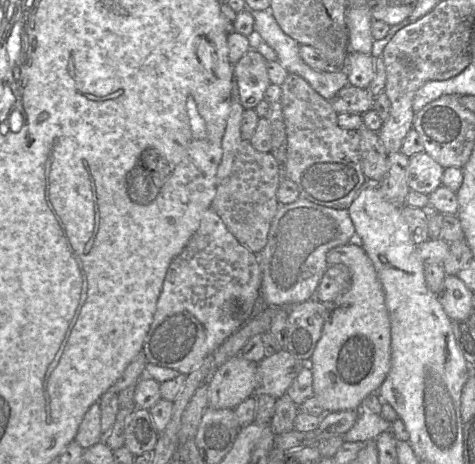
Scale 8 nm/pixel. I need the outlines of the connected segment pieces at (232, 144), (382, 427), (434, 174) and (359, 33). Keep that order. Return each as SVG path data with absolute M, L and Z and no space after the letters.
M233 86L231 110L222 138L223 154L216 174L216 195L211 208L240 244L258 254L267 243L271 222L279 206L276 192L283 176L283 167L271 152L257 151L249 140L242 137L241 121L244 109L240 103L238 89Z
M383 402L381 414L360 411L354 426L344 435L344 442L367 442L385 431L390 431L391 423L398 419L398 414L391 405Z
M426 152L417 153L409 158L408 186L410 190L426 195L442 185L444 168Z
M370 4L347 8L346 25L348 28L349 51L371 53L375 40L371 32L372 21Z

